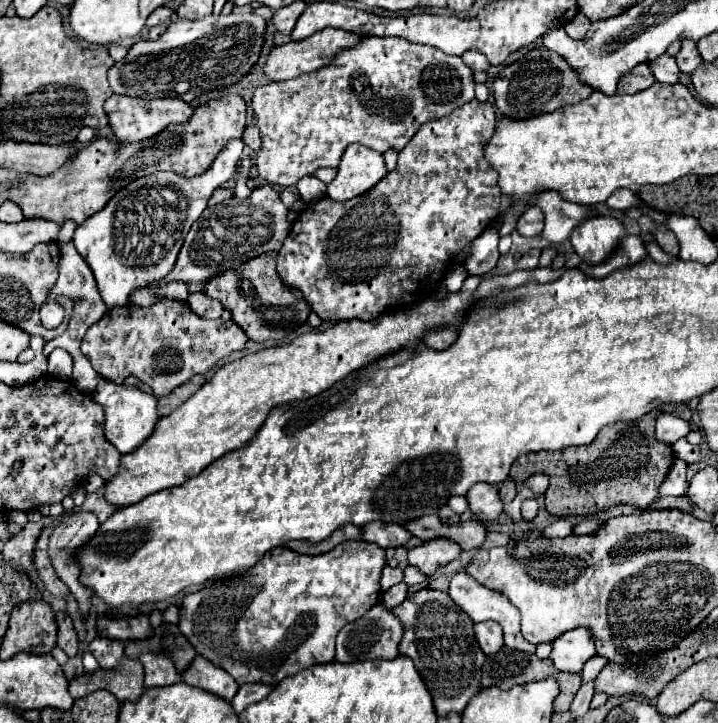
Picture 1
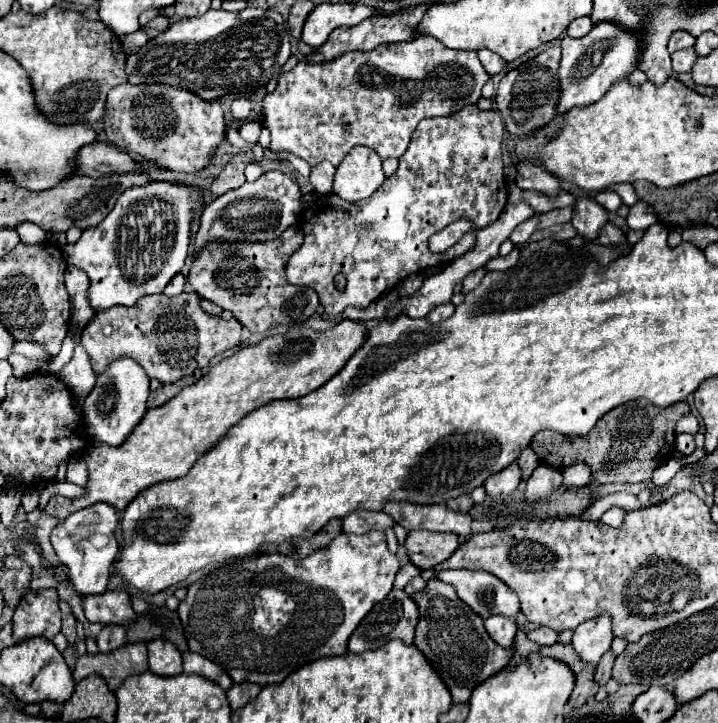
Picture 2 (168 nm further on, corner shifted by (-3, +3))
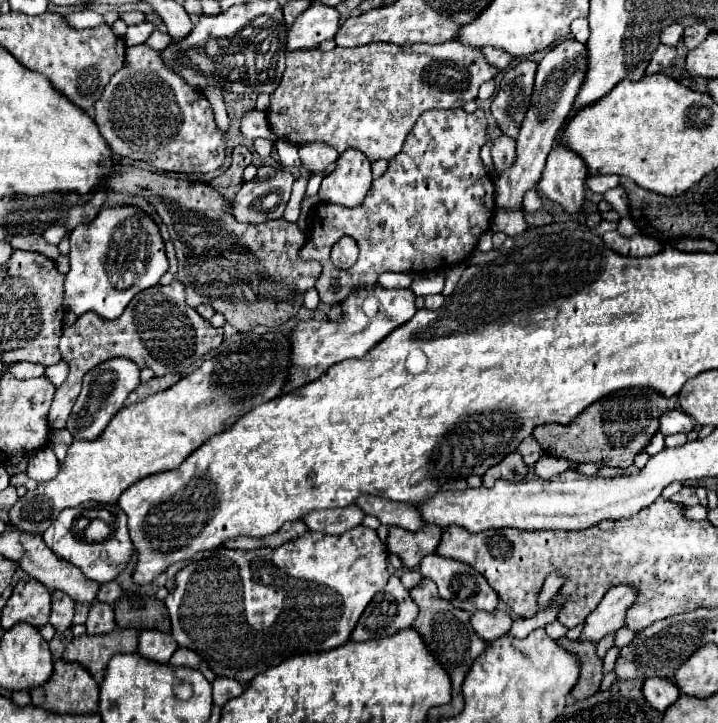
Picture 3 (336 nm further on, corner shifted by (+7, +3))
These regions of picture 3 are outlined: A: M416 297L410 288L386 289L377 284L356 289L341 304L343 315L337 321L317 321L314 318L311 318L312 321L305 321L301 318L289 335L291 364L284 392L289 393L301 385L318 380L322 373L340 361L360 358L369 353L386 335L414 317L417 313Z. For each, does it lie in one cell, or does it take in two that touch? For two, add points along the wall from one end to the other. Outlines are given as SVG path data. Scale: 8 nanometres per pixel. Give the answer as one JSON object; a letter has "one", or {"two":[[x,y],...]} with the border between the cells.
{"A":"one"}

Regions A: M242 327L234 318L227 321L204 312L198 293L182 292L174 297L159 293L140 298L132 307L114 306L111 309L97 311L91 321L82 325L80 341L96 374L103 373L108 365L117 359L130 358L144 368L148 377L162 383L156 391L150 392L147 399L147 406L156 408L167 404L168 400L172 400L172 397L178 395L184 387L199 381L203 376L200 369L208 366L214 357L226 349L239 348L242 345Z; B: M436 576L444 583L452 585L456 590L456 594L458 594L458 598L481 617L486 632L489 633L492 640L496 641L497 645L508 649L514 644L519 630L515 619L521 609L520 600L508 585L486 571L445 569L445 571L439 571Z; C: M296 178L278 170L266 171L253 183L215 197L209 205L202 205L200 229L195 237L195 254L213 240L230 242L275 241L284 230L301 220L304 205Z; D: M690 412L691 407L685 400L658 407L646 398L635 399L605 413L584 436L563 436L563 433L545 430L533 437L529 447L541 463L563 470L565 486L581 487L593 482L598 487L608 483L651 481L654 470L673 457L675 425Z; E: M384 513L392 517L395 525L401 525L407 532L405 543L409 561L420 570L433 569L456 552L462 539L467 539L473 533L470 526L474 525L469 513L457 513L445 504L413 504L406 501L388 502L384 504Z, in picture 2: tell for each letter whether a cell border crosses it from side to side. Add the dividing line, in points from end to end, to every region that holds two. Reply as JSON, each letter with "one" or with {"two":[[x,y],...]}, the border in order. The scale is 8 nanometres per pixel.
{"A":{"two":[[199,370],[195,369],[178,380],[162,384]]},"B":{"two":[[483,620],[497,613],[511,617],[514,620]]},"C":"one","D":{"two":[[563,470],[571,464],[583,462],[591,471],[591,481]]},"E":{"two":[[408,532],[415,529],[439,532],[450,531],[455,532],[461,539]]}}

